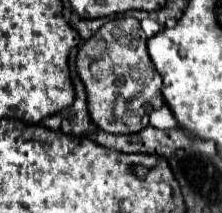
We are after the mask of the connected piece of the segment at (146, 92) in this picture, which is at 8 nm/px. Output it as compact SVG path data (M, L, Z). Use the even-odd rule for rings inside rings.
M115 18L103 24L77 52L75 68L85 86L91 122L109 134L135 134L149 126L149 114L163 104L161 76L149 54L147 36L135 18Z

